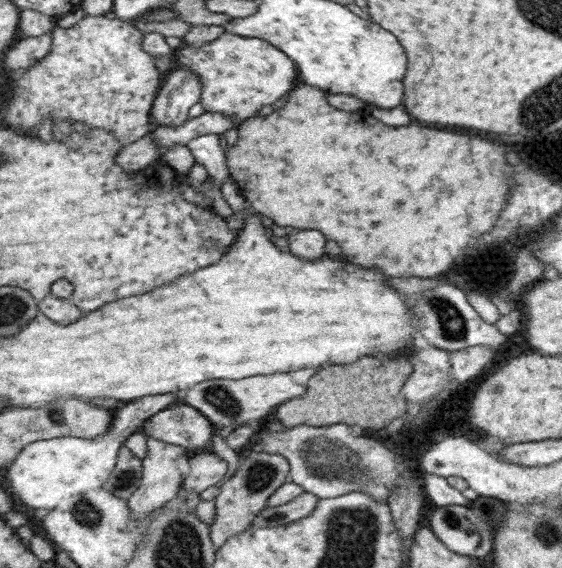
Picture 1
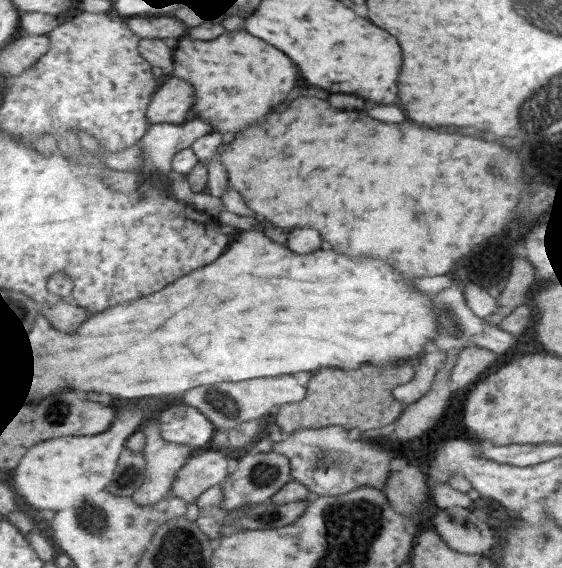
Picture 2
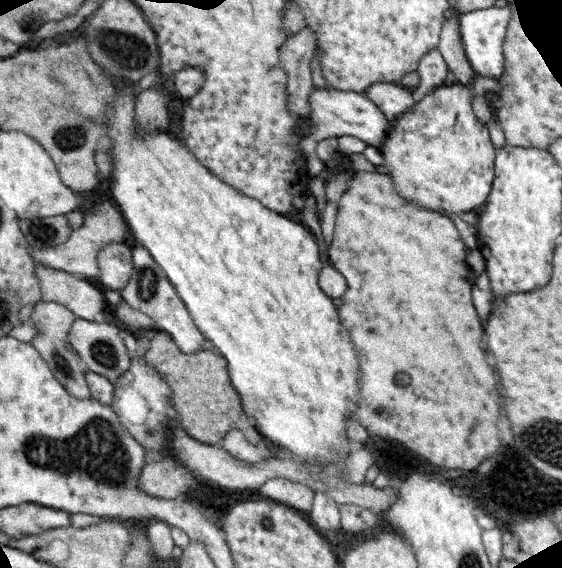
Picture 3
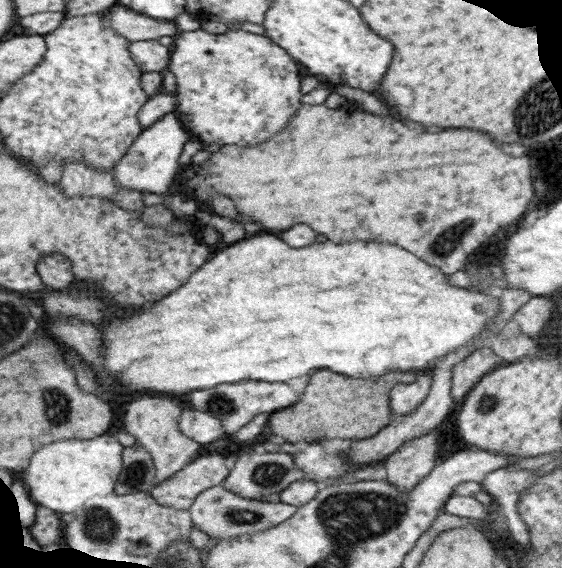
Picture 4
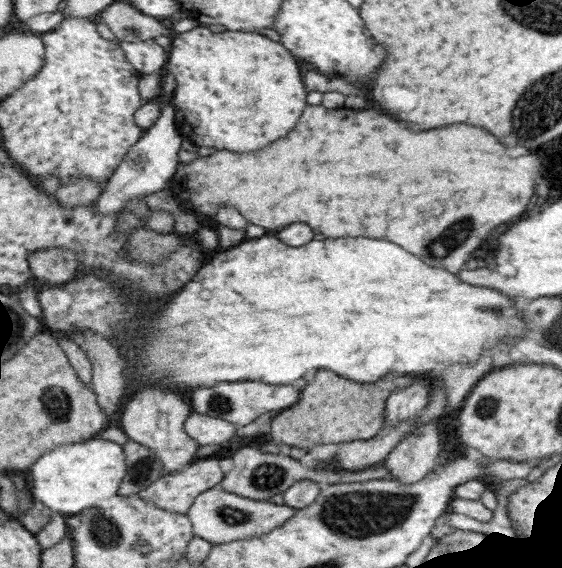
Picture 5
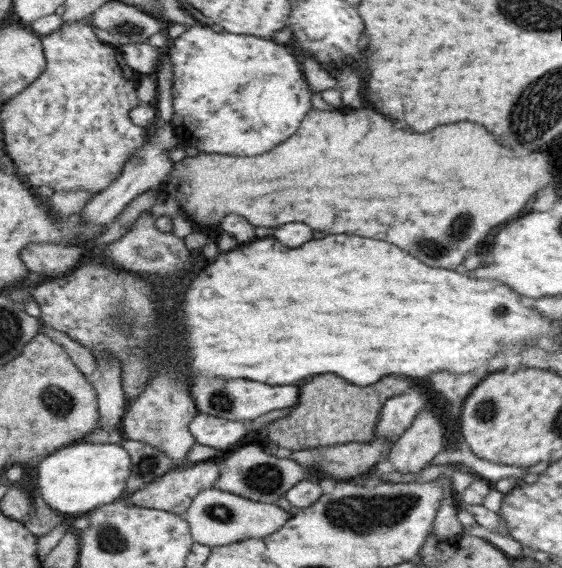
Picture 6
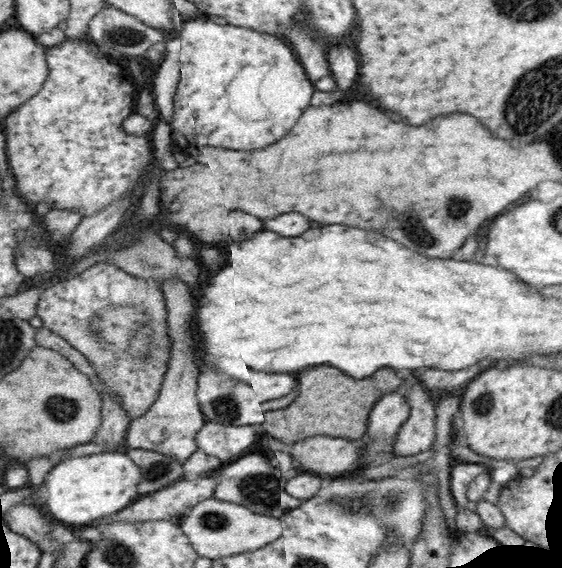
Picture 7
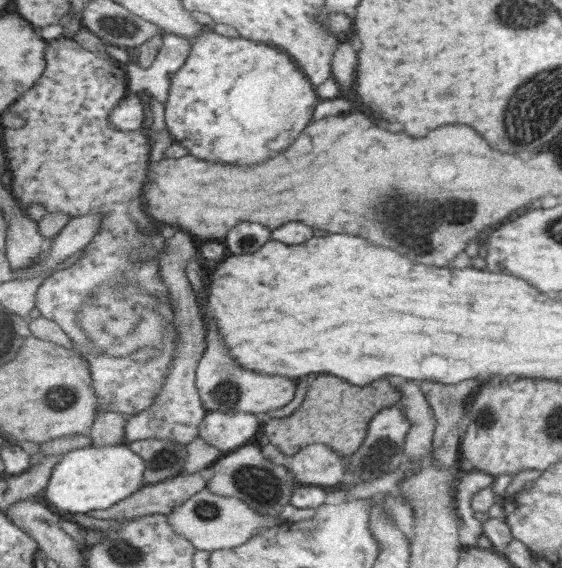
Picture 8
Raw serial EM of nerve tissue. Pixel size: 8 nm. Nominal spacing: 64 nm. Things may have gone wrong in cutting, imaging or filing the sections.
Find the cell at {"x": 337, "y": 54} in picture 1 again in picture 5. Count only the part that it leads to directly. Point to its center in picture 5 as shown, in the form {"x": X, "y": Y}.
{"x": 326, "y": 31}

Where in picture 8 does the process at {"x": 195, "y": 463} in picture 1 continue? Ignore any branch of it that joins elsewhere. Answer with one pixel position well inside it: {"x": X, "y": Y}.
{"x": 161, "y": 498}

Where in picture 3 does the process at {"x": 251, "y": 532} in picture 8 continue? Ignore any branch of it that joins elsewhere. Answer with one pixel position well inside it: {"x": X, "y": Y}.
{"x": 54, "y": 323}

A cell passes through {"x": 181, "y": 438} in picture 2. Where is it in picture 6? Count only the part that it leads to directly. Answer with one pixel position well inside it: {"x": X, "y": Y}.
{"x": 208, "y": 430}

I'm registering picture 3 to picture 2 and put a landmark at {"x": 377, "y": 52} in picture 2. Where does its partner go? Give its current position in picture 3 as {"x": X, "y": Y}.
{"x": 532, "y": 269}

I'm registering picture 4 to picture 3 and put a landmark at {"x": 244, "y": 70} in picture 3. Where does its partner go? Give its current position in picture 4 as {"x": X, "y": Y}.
{"x": 72, "y": 224}

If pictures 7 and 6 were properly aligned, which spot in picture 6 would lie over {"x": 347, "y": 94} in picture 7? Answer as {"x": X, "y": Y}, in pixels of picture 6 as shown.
{"x": 349, "y": 103}

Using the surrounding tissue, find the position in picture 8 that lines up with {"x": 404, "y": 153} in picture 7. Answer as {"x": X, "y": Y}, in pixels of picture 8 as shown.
{"x": 406, "y": 162}

